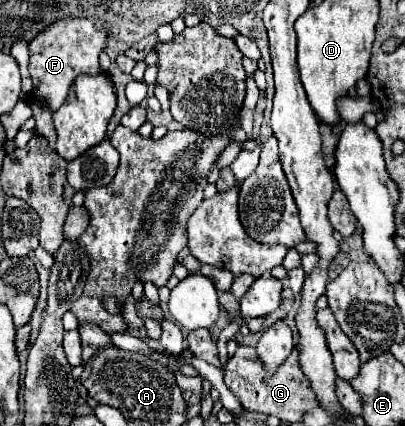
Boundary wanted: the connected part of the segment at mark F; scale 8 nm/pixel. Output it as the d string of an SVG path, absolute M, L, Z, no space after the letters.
M63 17L49 27L45 27L31 43L29 43L29 75L33 79L31 99L27 99L31 105L39 103L51 113L55 113L73 83L73 79L81 73L95 75L101 71L99 67L99 53L105 51L107 43L107 29L105 23L95 23L91 19L77 19L77 17Z

